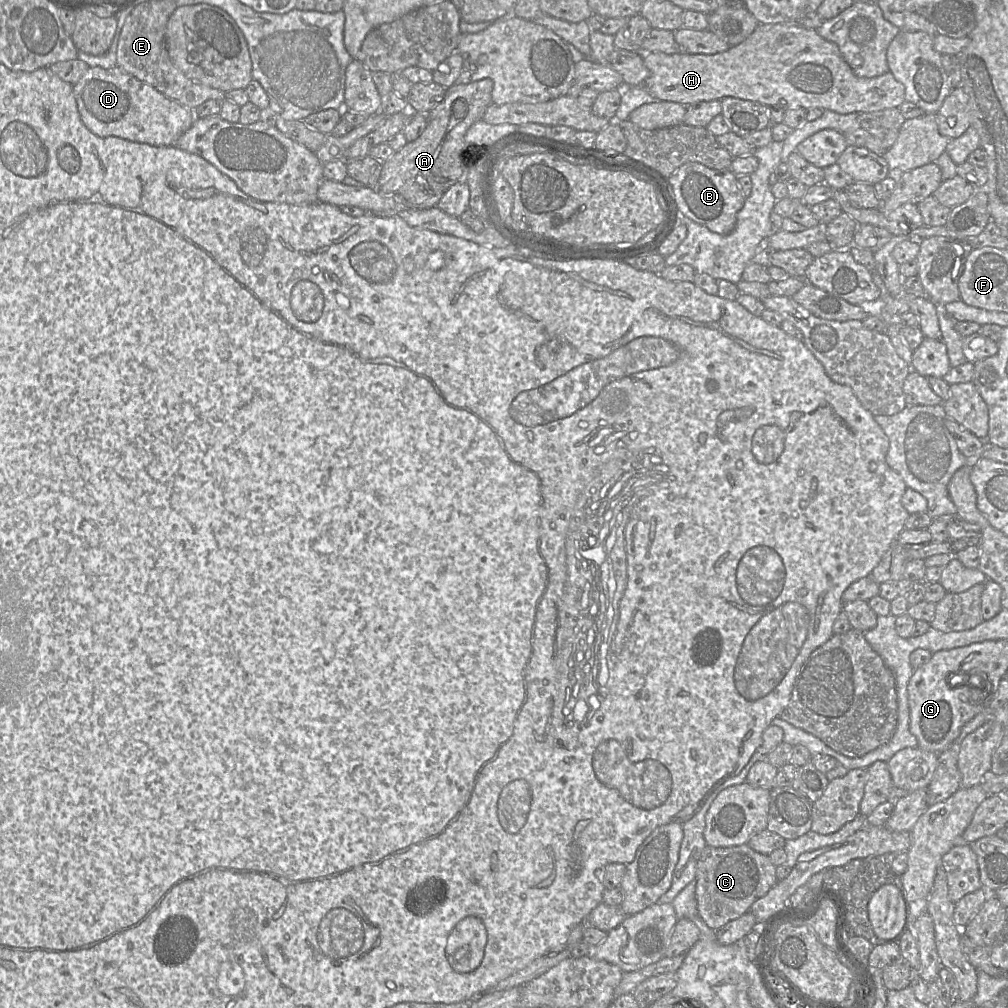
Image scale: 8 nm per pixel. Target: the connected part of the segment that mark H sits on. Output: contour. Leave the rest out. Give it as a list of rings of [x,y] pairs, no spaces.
[[[759,23],[744,41],[715,54],[646,52],[643,53],[643,60],[649,76],[642,86],[649,94],[658,100],[677,102],[684,106],[735,97],[759,102],[767,107],[820,108],[850,114],[898,108],[905,101],[904,85],[890,71],[872,78],[856,76],[835,43],[822,38],[816,29],[805,28],[800,24]]]

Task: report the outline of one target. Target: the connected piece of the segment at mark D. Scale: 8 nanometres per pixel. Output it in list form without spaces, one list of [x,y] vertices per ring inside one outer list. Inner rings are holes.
[[[118,66],[109,69],[90,67],[73,85],[73,93],[82,122],[92,133],[100,137],[119,137],[158,147],[174,146],[196,119],[193,110],[183,107],[177,101],[168,98],[153,86],[137,79]]]

